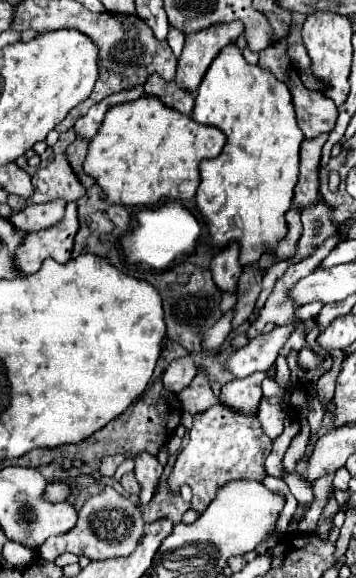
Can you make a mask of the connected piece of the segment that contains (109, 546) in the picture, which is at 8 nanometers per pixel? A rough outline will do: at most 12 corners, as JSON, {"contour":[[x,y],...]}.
{"contour":[[106,487],[76,527],[38,549],[90,561],[128,557],[142,537],[140,507]]}

